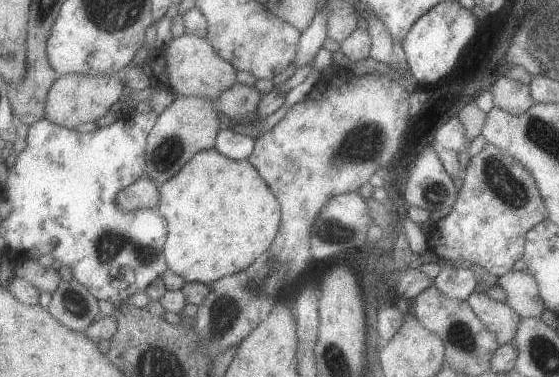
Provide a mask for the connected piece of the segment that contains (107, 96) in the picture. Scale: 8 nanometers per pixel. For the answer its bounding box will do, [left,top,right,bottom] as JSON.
[47,74,125,129]

